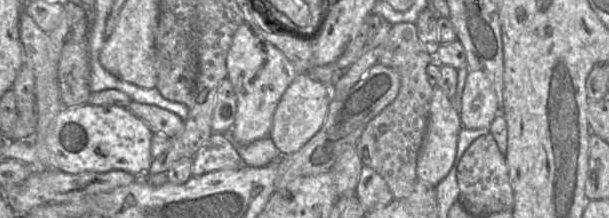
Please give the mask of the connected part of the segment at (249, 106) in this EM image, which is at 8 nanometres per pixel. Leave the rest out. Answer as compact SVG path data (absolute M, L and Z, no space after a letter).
M243 22L233 35L226 66L227 78L231 81L237 98L232 138L238 144L247 145L269 136L277 105L298 74L293 64L279 49Z

